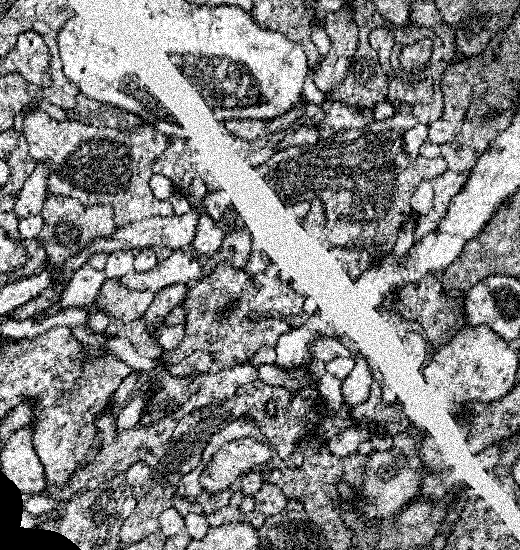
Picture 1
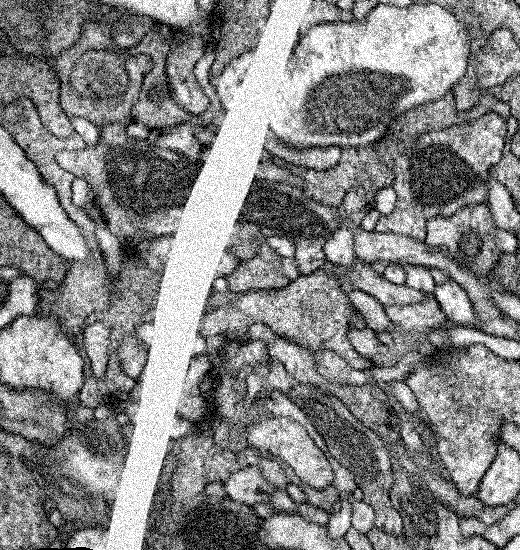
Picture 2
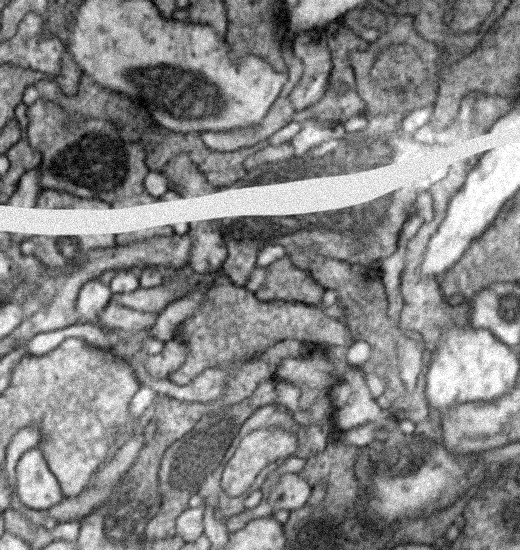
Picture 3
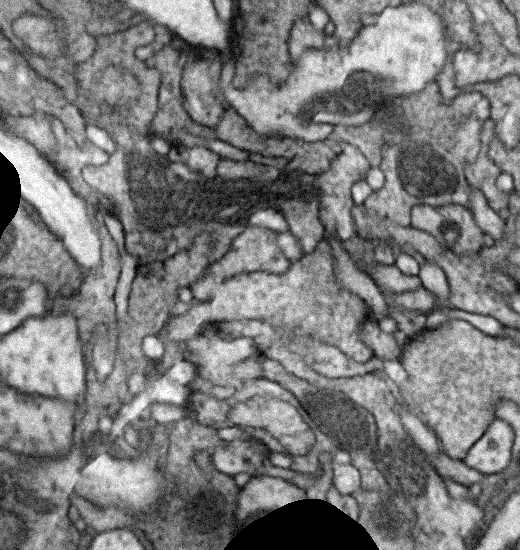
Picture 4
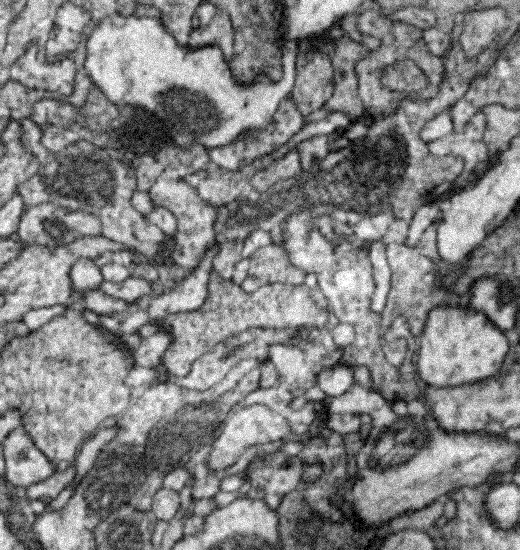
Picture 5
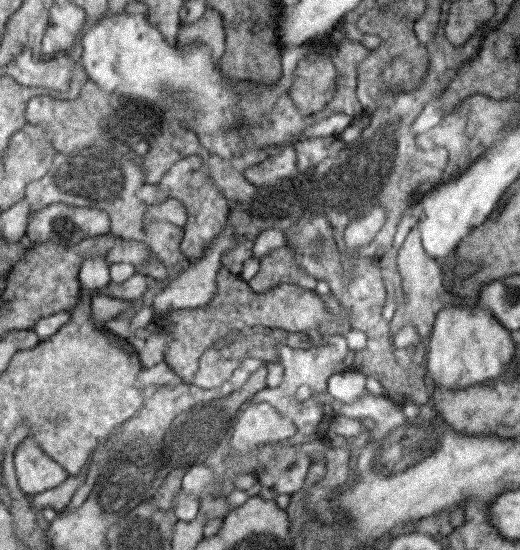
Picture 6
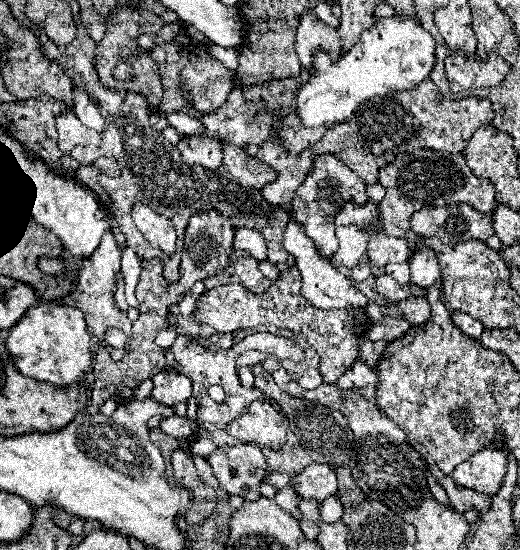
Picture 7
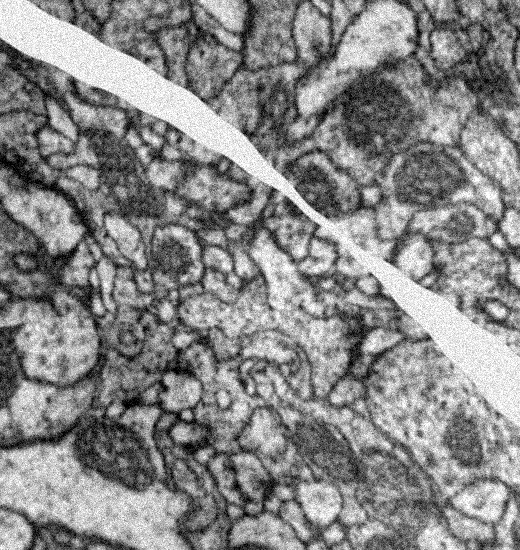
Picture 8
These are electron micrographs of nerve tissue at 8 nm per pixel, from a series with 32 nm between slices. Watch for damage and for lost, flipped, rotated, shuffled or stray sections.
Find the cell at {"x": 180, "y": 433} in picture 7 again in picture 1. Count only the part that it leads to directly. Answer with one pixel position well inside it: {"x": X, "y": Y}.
{"x": 347, "y": 444}

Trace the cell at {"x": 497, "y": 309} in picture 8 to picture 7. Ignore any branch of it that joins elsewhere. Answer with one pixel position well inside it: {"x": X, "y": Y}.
{"x": 473, "y": 328}

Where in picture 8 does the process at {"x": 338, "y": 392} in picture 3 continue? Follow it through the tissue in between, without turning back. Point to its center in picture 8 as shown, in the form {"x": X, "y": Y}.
{"x": 178, "y": 390}

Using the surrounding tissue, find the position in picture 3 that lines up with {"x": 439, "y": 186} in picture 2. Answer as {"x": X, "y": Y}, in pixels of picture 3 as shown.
{"x": 94, "y": 172}

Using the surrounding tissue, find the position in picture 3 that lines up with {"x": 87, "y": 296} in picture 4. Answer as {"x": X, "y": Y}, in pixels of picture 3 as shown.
{"x": 433, "y": 304}

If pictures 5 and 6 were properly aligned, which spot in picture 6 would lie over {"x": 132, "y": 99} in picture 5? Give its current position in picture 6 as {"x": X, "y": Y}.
{"x": 122, "y": 91}

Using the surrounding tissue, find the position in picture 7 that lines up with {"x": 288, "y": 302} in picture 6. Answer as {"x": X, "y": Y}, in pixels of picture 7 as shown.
{"x": 231, "y": 302}

